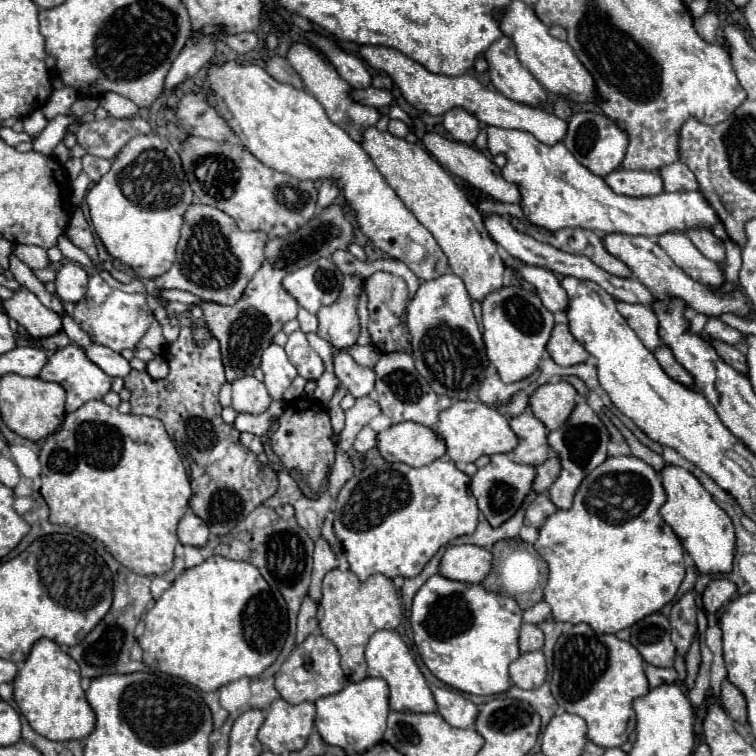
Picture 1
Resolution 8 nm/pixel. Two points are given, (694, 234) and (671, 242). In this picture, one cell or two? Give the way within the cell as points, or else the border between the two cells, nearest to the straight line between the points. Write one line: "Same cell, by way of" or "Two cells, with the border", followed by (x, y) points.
Two cells, with the border (687, 234), (693, 245), (707, 259), (720, 264)

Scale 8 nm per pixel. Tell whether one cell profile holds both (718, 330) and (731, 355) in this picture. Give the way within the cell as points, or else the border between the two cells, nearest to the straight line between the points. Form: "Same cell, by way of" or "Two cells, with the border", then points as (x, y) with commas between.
Two cells, with the border (710, 338), (714, 339), (715, 341), (728, 343), (732, 346), (741, 346)

